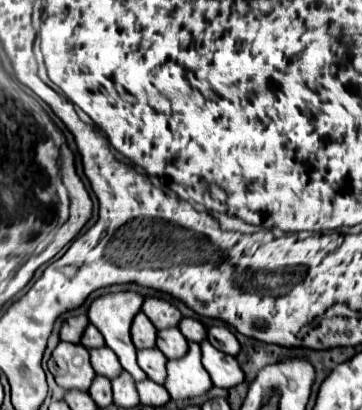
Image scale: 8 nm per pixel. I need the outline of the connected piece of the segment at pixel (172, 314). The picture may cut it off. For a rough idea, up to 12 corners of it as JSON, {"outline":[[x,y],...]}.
{"outline":[[144,300],[142,312],[156,330],[178,326],[182,314],[166,300]]}

